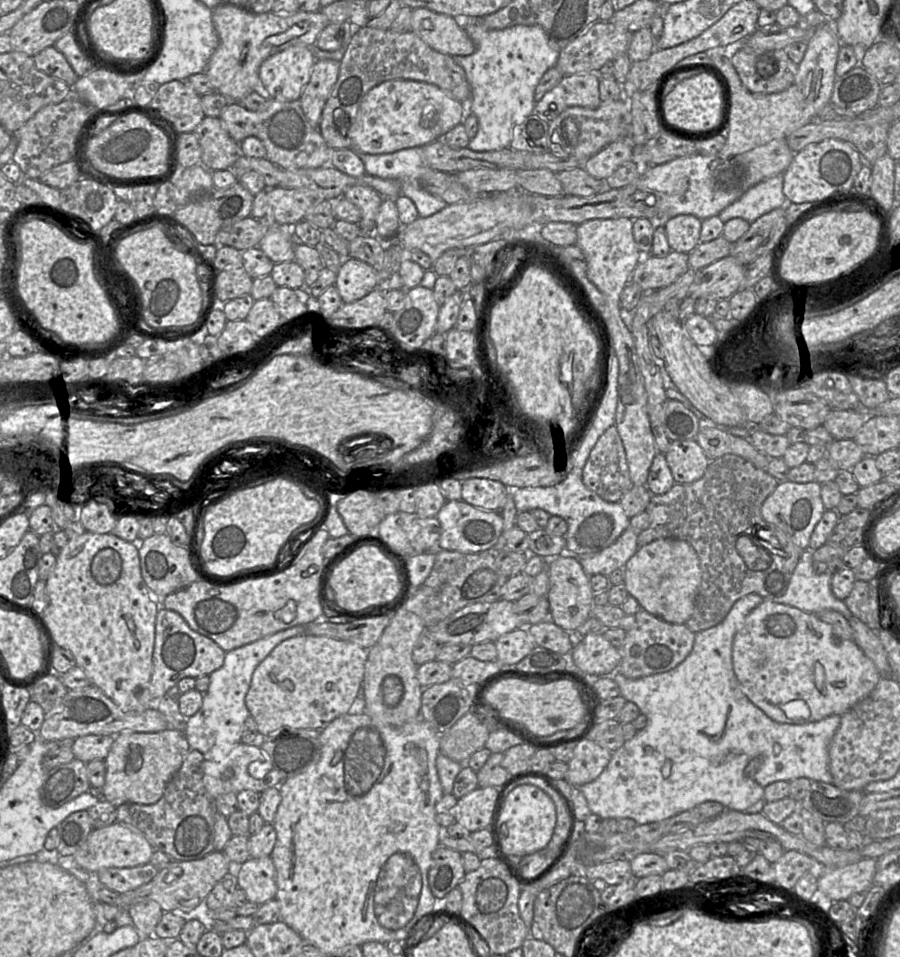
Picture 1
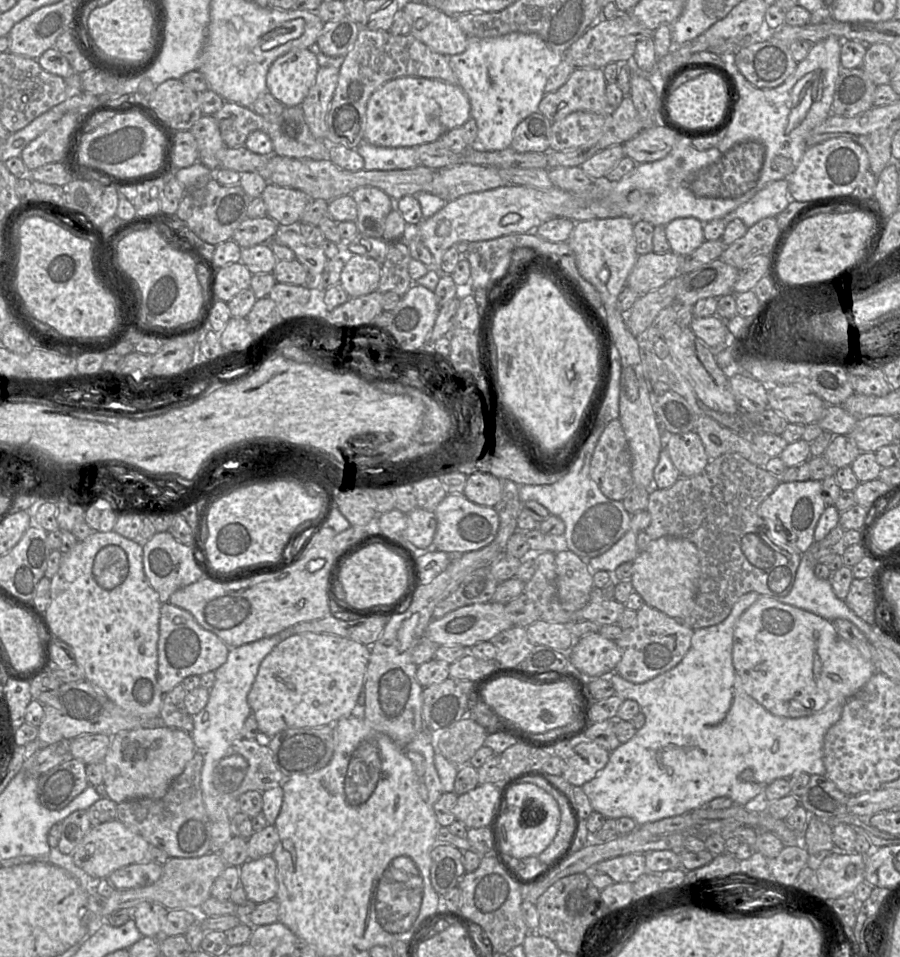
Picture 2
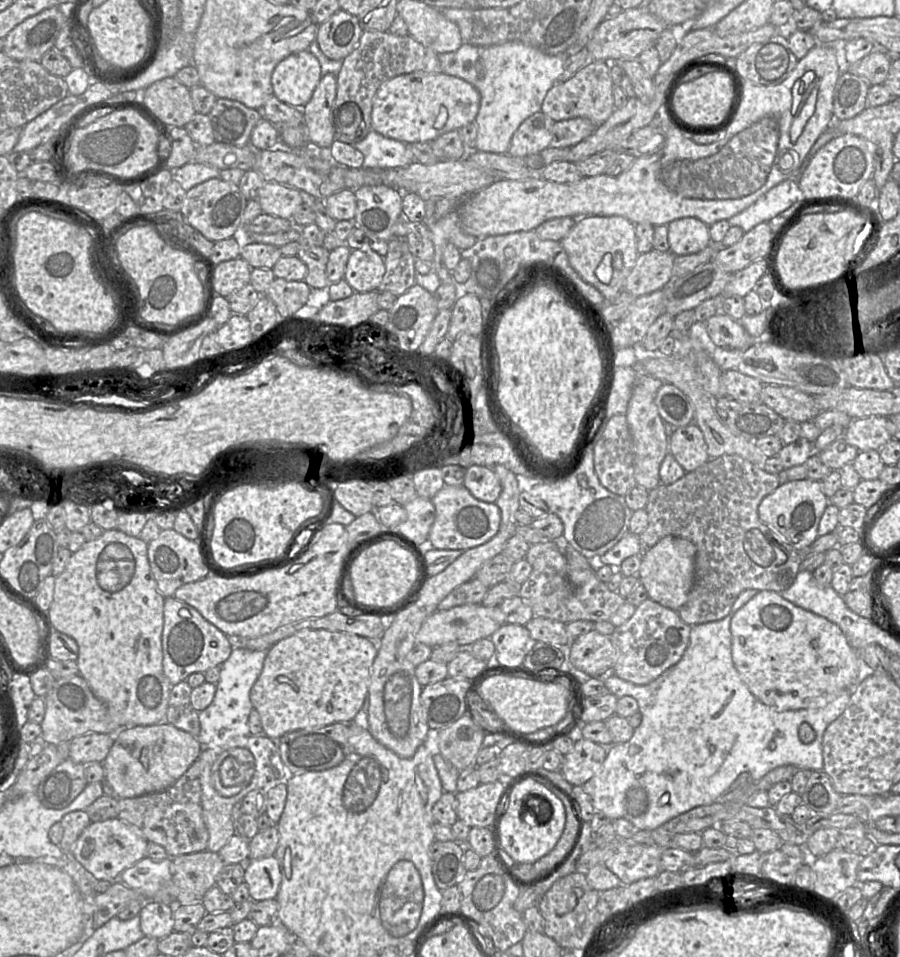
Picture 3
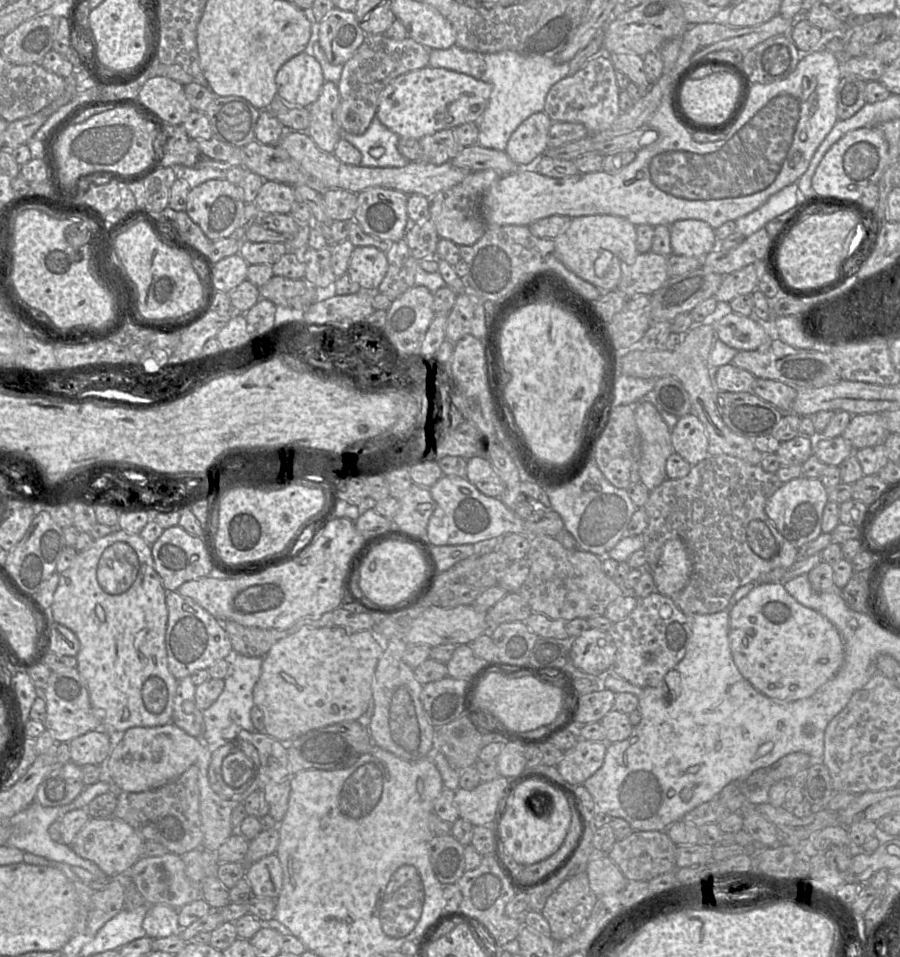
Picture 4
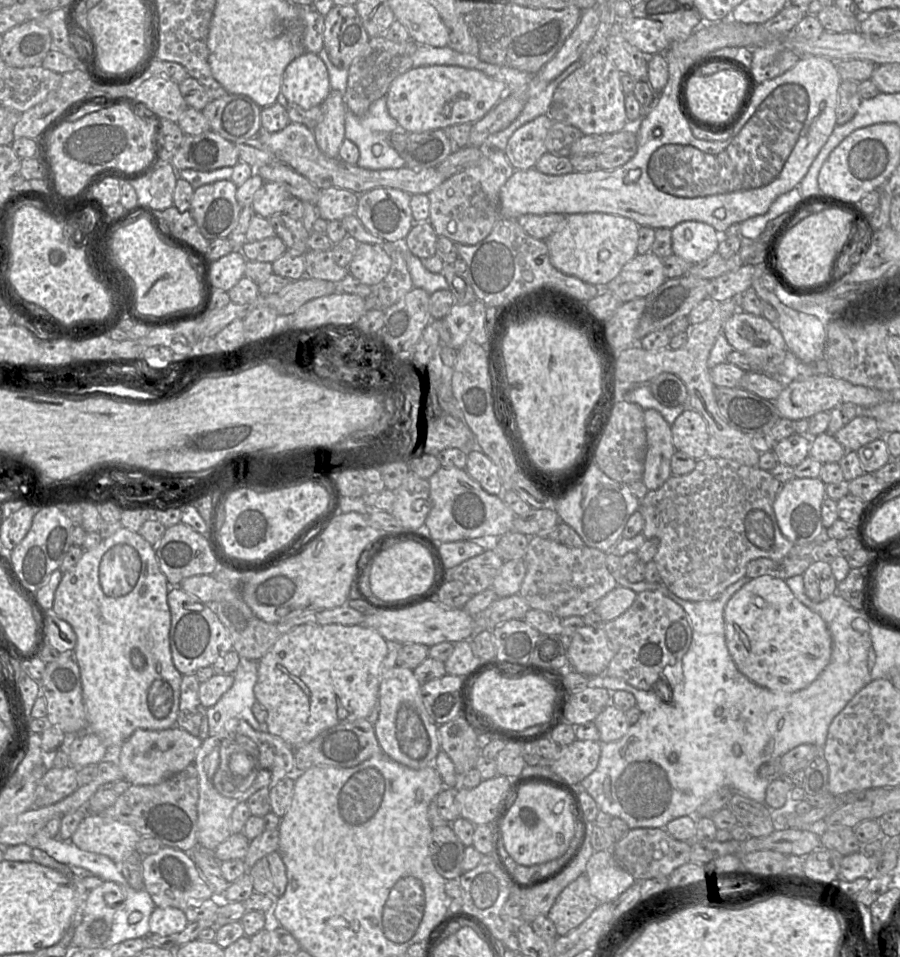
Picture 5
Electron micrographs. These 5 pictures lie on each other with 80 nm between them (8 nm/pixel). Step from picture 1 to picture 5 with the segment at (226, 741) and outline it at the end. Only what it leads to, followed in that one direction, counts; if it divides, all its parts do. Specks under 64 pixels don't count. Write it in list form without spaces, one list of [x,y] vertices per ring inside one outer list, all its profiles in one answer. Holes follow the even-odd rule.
[[[240,657],[240,663],[233,676],[234,682],[231,688],[223,694],[215,705],[206,710],[209,737],[224,740],[237,736],[236,728],[234,727],[235,719],[243,719],[256,731],[266,731],[265,725],[261,725],[252,712],[252,706],[256,702],[254,686],[258,678],[258,661],[251,661]]]

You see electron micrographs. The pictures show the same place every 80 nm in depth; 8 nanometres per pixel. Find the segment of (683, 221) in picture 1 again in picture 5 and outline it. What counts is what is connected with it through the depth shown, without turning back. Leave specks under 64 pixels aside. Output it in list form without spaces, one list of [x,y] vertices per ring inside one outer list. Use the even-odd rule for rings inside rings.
[[[684,221],[671,229],[672,252],[691,264],[698,264],[717,252],[721,235],[710,225]]]

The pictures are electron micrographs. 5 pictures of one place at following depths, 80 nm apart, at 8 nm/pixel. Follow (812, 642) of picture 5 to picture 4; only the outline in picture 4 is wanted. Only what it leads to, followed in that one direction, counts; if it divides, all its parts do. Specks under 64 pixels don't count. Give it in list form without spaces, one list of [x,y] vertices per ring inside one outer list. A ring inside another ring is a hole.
[[[756,583],[745,597],[739,600],[730,612],[729,621],[729,645],[735,665],[743,677],[760,693],[770,699],[781,703],[789,703],[796,700],[811,697],[822,685],[835,676],[844,661],[844,643],[837,628],[821,613],[803,606],[796,601],[785,589],[782,583]]]

